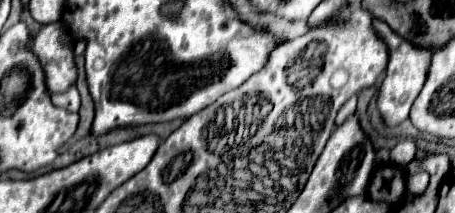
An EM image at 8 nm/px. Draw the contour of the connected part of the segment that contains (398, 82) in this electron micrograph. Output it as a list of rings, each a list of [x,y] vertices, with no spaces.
[[[372,18],[372,28],[378,34],[378,38],[384,40],[384,44],[388,46],[388,54],[390,54],[390,62],[388,62],[388,68],[386,68],[386,78],[380,86],[376,106],[378,106],[386,126],[400,126],[408,118],[410,106],[412,106],[412,102],[416,100],[416,96],[420,94],[420,90],[424,86],[432,52],[430,50],[424,52],[420,48],[410,46],[406,40],[402,40],[398,34],[394,34],[390,30],[390,26],[382,24],[382,20],[378,20],[378,18]]]

